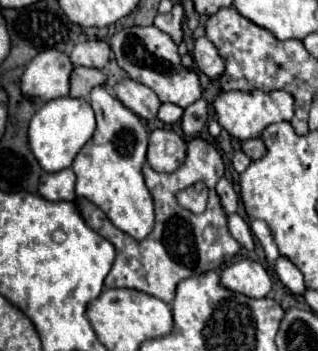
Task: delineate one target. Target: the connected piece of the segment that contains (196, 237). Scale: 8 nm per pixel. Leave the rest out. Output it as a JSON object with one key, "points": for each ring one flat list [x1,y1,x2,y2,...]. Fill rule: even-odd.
{"points":[[191,138,187,142,185,164,181,164,177,172,163,174,163,172,155,172,149,164,145,164,143,176,155,200,155,226,153,232,147,236,147,240,139,240,135,242,135,246,129,246,129,236,123,234,117,226,113,226,113,222,105,216,105,212,101,212,101,208,97,208,93,202,77,196,75,206,83,216,85,224,89,224,89,228,93,228,97,234,105,236,105,240,109,240,117,250,113,268,105,278,105,286,135,288,171,304,175,298,175,288,181,280,197,274,205,274,209,270,219,270,223,264,233,260,233,256,239,254,241,250,239,242,229,234,227,214,223,212,219,196,215,192,215,184,223,176,223,160,211,142,203,138],[195,182,205,182,209,190,207,208,199,216,181,208,175,200,175,194,179,190,185,190]]}

